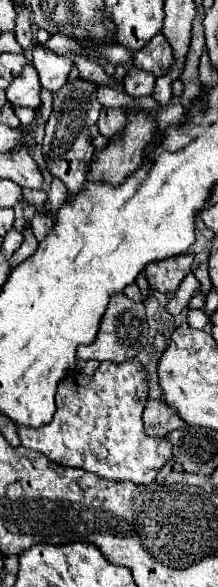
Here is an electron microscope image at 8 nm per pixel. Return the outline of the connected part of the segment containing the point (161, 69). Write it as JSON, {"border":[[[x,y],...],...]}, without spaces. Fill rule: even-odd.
{"border":[[[157,33],[143,49],[135,53],[135,65],[151,71],[155,77],[171,71],[171,63],[175,63],[175,57],[167,39],[163,39],[163,33]]]}

